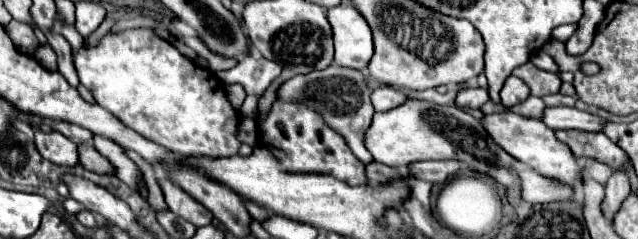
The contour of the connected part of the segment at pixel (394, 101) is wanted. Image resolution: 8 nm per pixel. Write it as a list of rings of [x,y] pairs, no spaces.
[[[377,88],[371,92],[371,102],[377,112],[385,112],[385,110],[401,106],[405,102],[405,96],[393,88]]]

